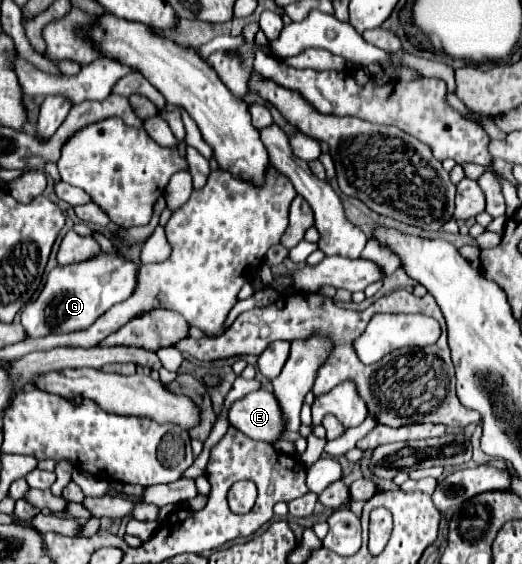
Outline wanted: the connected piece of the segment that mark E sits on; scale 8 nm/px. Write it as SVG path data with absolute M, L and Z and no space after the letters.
M258 390L258 392L250 392L248 396L244 396L242 400L234 402L230 408L230 424L238 426L240 432L244 432L248 438L252 440L262 440L268 444L274 444L282 438L282 434L286 432L286 418L280 410L280 404L276 400L276 396L268 390Z

